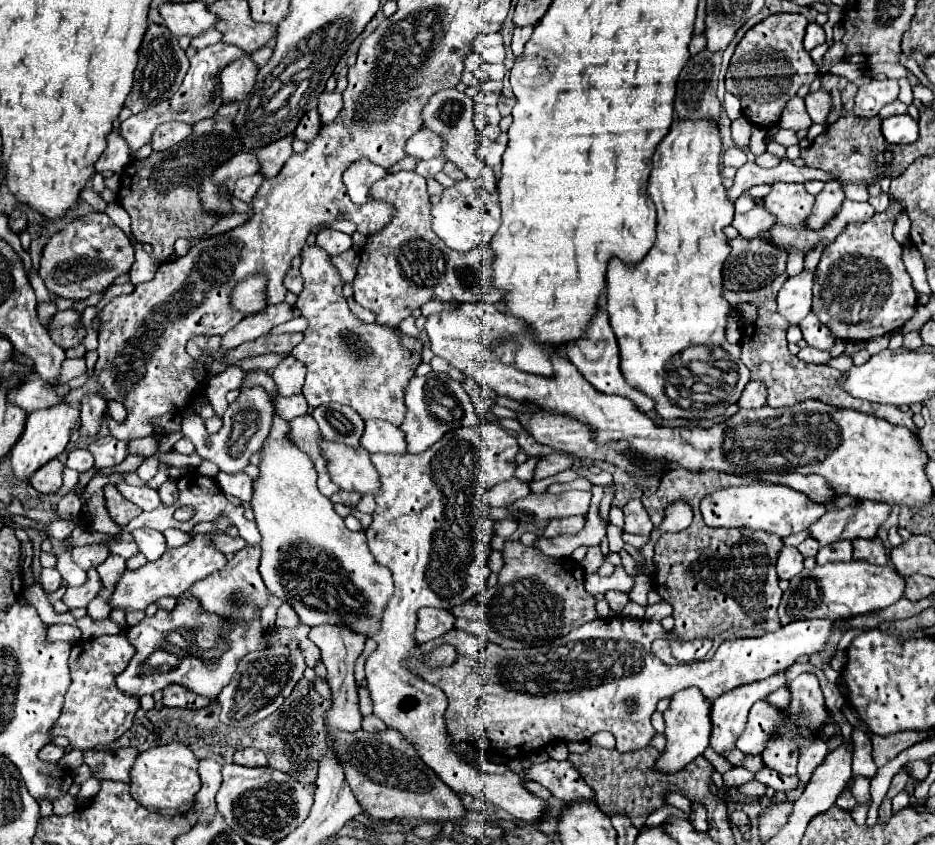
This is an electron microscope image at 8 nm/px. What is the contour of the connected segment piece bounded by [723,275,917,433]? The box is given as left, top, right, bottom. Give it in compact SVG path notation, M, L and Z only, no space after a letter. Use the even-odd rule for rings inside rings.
M781 275L779 279L775 279L775 283L763 287L763 289L757 289L757 291L739 291L739 293L725 291L723 293L723 297L729 301L729 305L733 309L739 307L739 323L741 323L741 331L743 331L743 337L739 341L741 361L749 367L751 379L759 379L767 387L767 395L769 395L767 405L769 407L787 407L787 405L795 405L805 399L817 399L817 401L829 403L833 407L841 407L841 409L845 407L845 409L861 411L861 413L871 413L893 425L905 425L909 431L917 433L911 411L903 413L891 405L879 405L879 403L867 403L863 399L855 399L841 387L841 377L843 377L841 371L837 371L829 365L803 363L797 355L789 353L787 339L783 337L787 333L789 323L777 315L777 305L775 305L775 297L785 281L787 281L787 275Z

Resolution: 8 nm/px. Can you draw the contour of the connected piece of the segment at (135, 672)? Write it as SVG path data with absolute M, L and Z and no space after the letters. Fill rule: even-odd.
M195 599L177 605L171 613L159 609L153 617L145 617L139 625L127 629L125 633L129 643L135 647L135 655L125 671L115 679L119 691L141 699L147 693L151 695L161 691L169 683L179 683L199 695L211 697L211 701L217 701L221 687L225 687L235 673L235 663L243 655L263 649L263 629L259 625L259 615L253 619L249 629L239 629L237 625L233 629L231 627L231 623L215 615L207 615L195 603ZM165 649L173 649L173 653L163 657L161 663L149 659L155 651L161 653Z

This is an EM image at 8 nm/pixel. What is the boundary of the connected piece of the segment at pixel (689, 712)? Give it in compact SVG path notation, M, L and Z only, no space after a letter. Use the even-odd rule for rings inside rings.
M695 687L681 691L671 699L669 709L663 713L663 719L665 719L665 733L663 735L667 739L667 747L657 757L655 767L653 767L655 771L667 773L667 775L677 773L709 747L709 731L711 731L709 709L711 709L711 703L707 703L703 699L703 695L699 695L699 689L695 689Z

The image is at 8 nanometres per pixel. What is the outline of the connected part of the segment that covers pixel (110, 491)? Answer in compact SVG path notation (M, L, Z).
M105 485L105 499L107 499L107 509L111 519L121 527L125 527L133 517L141 515L141 507L125 499L115 485Z

